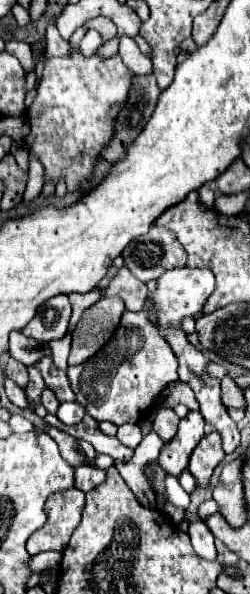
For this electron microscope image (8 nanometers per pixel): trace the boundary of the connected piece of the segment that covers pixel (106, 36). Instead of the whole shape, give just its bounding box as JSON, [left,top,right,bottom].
[83,17,115,41]

